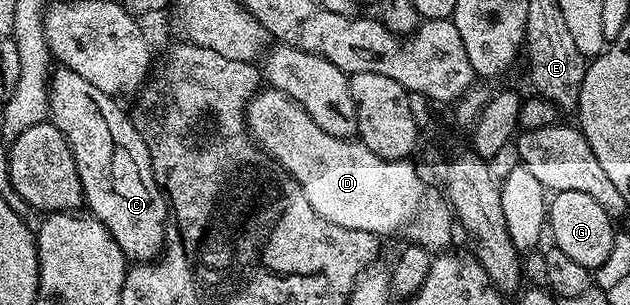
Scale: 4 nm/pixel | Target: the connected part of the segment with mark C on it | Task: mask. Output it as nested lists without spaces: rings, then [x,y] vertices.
[[[62,66],[49,76],[49,120],[61,130],[81,178],[83,199],[90,215],[113,234],[117,246],[131,262],[150,262],[163,251],[169,209],[151,169],[149,150],[137,134],[135,123],[114,96],[85,82],[81,74]]]

